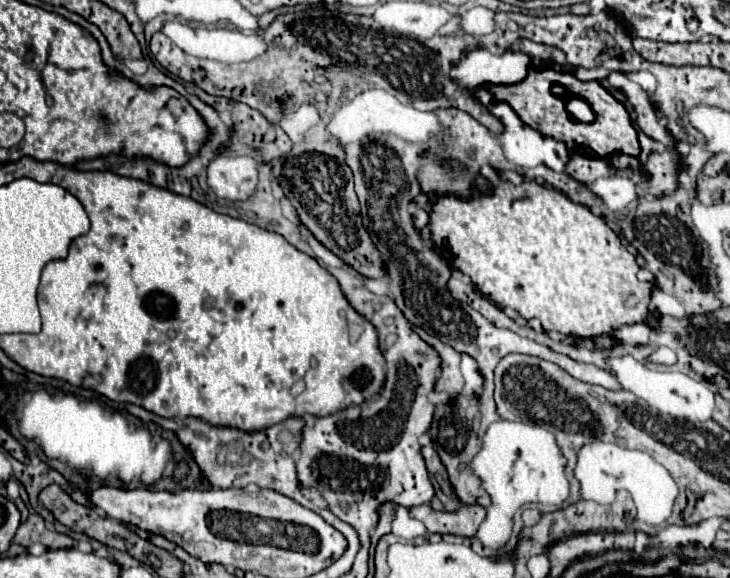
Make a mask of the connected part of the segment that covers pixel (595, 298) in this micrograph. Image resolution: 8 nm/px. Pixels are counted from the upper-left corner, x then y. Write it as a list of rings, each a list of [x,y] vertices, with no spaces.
[[[505,180],[501,186],[489,188],[489,194],[479,196],[461,198],[455,194],[441,194],[431,200],[427,228],[431,242],[439,250],[443,250],[443,244],[451,248],[447,262],[455,270],[467,274],[481,294],[503,308],[515,308],[527,320],[539,318],[547,332],[557,330],[587,340],[611,334],[627,324],[645,322],[647,318],[651,284],[637,280],[639,266],[635,256],[629,254],[619,236],[587,206],[535,180],[525,180],[517,186]]]

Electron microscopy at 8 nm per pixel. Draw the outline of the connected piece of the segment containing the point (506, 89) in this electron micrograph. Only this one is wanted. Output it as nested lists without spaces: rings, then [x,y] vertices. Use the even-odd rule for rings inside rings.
[[[531,66],[525,80],[517,84],[505,84],[505,86],[481,84],[481,88],[487,90],[495,102],[509,104],[517,112],[517,116],[523,120],[523,124],[527,124],[529,128],[537,130],[543,136],[565,142],[571,152],[583,152],[583,156],[595,156],[595,158],[605,158],[617,152],[639,156],[641,152],[637,130],[631,126],[625,106],[619,104],[599,82],[581,82],[575,74],[569,74],[569,72]],[[557,84],[565,88],[567,92],[565,96],[555,96],[551,92],[551,88]],[[569,96],[577,96],[591,106],[591,110],[595,112],[595,120],[591,124],[577,122],[575,118],[571,118],[571,114],[567,112]]]

